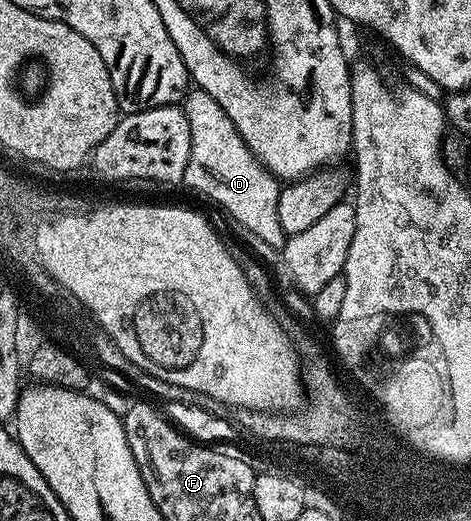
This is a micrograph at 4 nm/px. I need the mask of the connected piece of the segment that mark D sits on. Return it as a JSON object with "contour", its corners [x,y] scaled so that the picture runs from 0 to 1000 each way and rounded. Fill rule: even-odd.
{"contour":[[[418,167],[406,169],[391,188],[391,207],[403,253],[399,321],[386,338],[391,355],[482,401],[490,420],[507,424],[516,441],[535,443],[573,474],[597,480],[609,451],[594,436],[594,413],[586,413],[592,342],[539,303],[493,228],[476,221],[476,205],[467,205],[450,182]]]}

